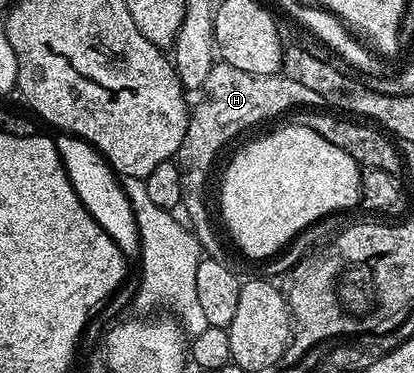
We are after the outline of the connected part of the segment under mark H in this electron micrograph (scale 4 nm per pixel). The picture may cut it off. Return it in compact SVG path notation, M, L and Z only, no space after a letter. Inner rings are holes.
M223 60L211 65L208 76L198 88L197 95L199 97L196 103L194 100L188 112L185 138L175 158L178 167L183 167L178 169L182 197L180 206L187 215L186 222L197 237L204 256L224 263L227 255L211 223L205 195L207 179L217 153L241 131L259 124L260 121L299 106L301 109L321 107L325 105L325 101L313 89L306 88L301 82L293 81L282 73L278 75L248 73L245 69L234 68Z

